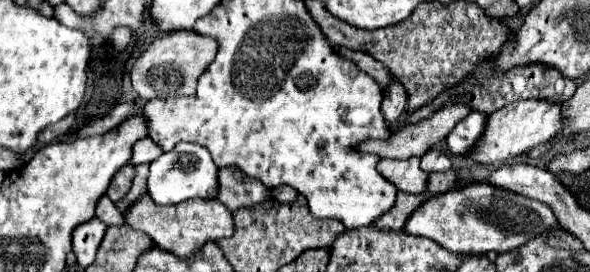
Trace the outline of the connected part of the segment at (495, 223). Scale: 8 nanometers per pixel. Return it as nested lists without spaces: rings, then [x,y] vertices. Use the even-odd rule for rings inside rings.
[[[469,184],[463,190],[449,190],[445,194],[433,196],[421,208],[417,208],[405,224],[407,234],[429,238],[455,254],[511,252],[531,238],[557,228],[561,230],[563,226],[555,218],[553,210],[547,208],[547,204],[519,196],[515,192],[499,190],[489,184]]]

